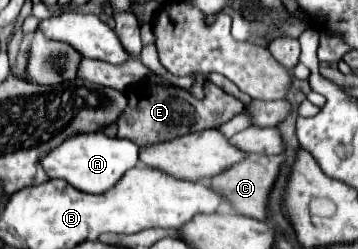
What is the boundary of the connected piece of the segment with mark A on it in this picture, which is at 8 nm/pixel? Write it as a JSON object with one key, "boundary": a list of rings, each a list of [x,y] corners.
{"boundary":[[[83,132],[59,144],[59,148],[51,150],[49,156],[43,156],[43,170],[47,172],[49,178],[65,180],[81,192],[99,194],[115,186],[115,182],[137,162],[139,162],[139,146],[133,144],[131,140],[111,138],[101,132],[91,132],[91,134]]]}

